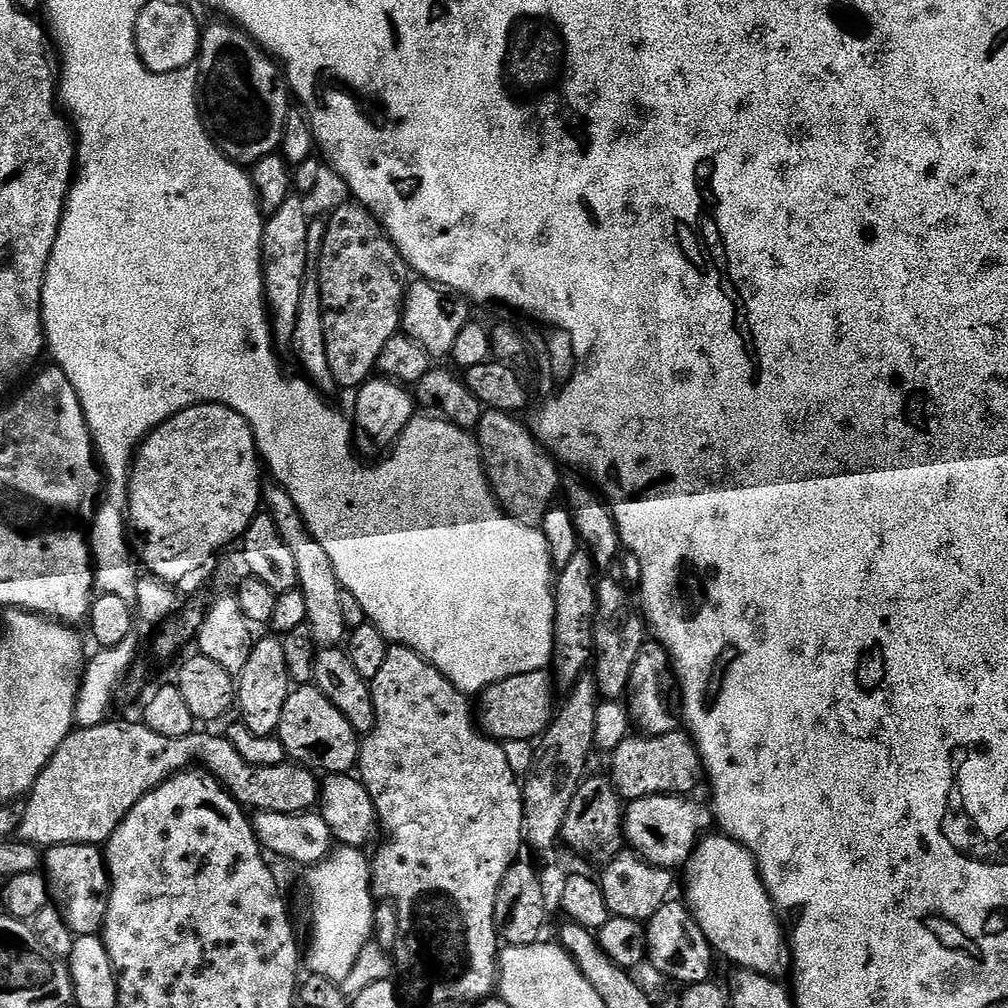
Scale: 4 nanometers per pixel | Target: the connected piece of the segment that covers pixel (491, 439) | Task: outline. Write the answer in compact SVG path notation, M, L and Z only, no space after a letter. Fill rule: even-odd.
M481 411L474 439L480 446L480 463L488 473L488 485L501 508L522 524L539 526L562 488L557 461L538 443L529 425L527 428L520 418L507 412Z

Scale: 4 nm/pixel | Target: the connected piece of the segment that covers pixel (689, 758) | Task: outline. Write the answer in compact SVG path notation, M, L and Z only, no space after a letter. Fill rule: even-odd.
M680 730L661 736L630 734L622 742L622 746L618 746L610 754L610 760L612 786L624 802L651 796L692 794L696 783L702 780L700 754L692 737Z

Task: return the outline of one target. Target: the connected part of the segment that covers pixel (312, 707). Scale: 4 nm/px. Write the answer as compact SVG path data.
M301 684L289 691L286 706L282 706L278 735L288 760L317 774L348 774L357 767L361 737L354 726L350 726L346 714L342 714L342 710L338 710L338 706L334 706L330 698L312 684Z

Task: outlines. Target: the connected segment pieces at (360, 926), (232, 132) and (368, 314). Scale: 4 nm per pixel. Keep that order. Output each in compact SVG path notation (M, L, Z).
M337 847L320 864L311 865L308 872L308 900L312 903L312 945L306 948L306 968L311 975L342 982L354 970L358 954L374 936L374 893L369 857L358 848Z
M223 23L212 24L200 32L200 50L194 64L198 70L196 99L200 106L200 116L204 120L204 128L220 153L235 164L251 166L262 158L280 152L284 127L288 125L290 89L281 65L273 57L235 24Z
M347 202L332 217L327 217L324 226L324 241L320 247L318 275L324 307L326 326L326 358L330 358L330 374L337 389L355 390L376 372L376 363L386 342L394 338L402 328L402 309L406 280L400 277L402 261L400 251L384 233L380 223L367 208L355 202Z

